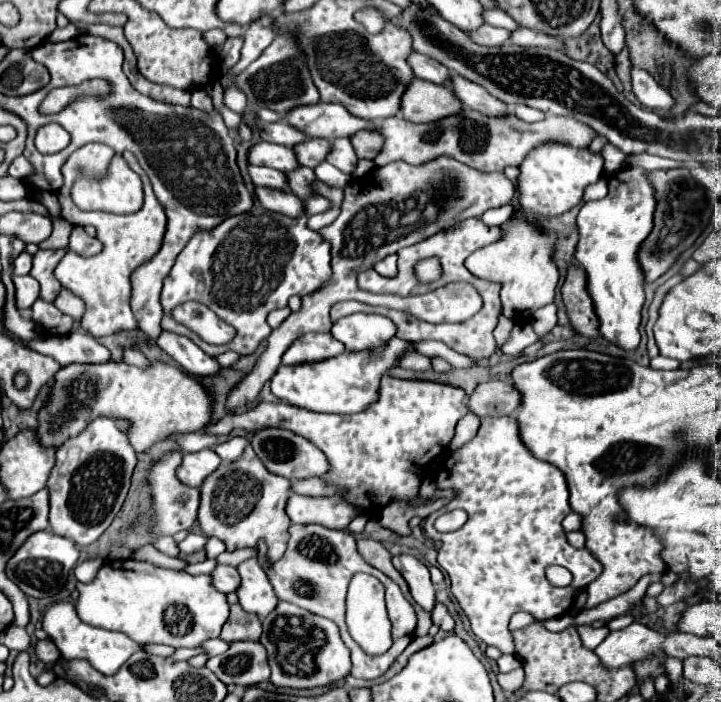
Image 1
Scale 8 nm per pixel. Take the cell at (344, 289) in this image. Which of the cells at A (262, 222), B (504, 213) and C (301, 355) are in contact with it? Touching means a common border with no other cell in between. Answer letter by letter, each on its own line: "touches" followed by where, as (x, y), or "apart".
A: touches (322, 284)
B: touches (495, 207)
C: touches (298, 338)

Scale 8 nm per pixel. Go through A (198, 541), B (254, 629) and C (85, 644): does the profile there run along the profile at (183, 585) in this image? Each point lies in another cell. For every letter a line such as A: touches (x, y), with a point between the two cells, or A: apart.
A: apart
B: touches (225, 621)
C: touches (104, 628)

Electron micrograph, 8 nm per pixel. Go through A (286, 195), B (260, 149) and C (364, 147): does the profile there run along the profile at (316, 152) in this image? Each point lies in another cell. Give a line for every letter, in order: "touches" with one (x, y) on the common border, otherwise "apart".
A: apart
B: touches (295, 156)
C: apart

